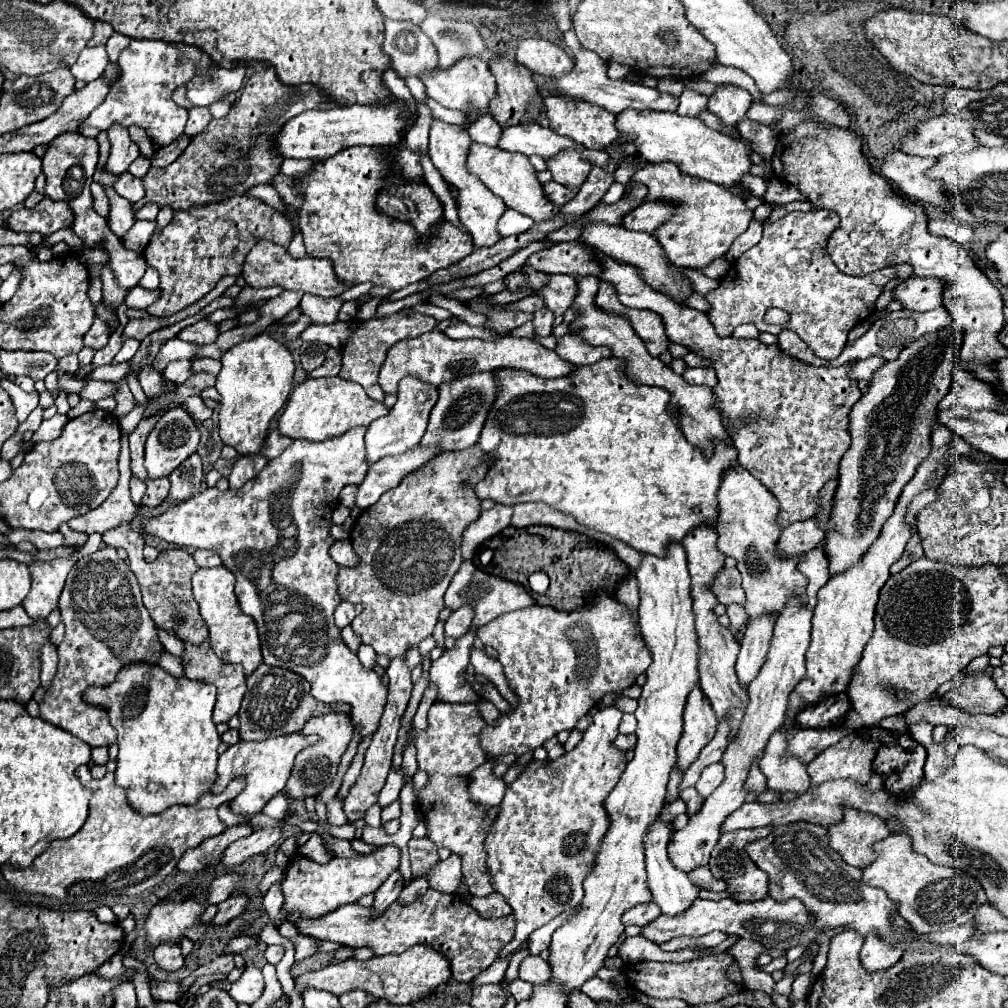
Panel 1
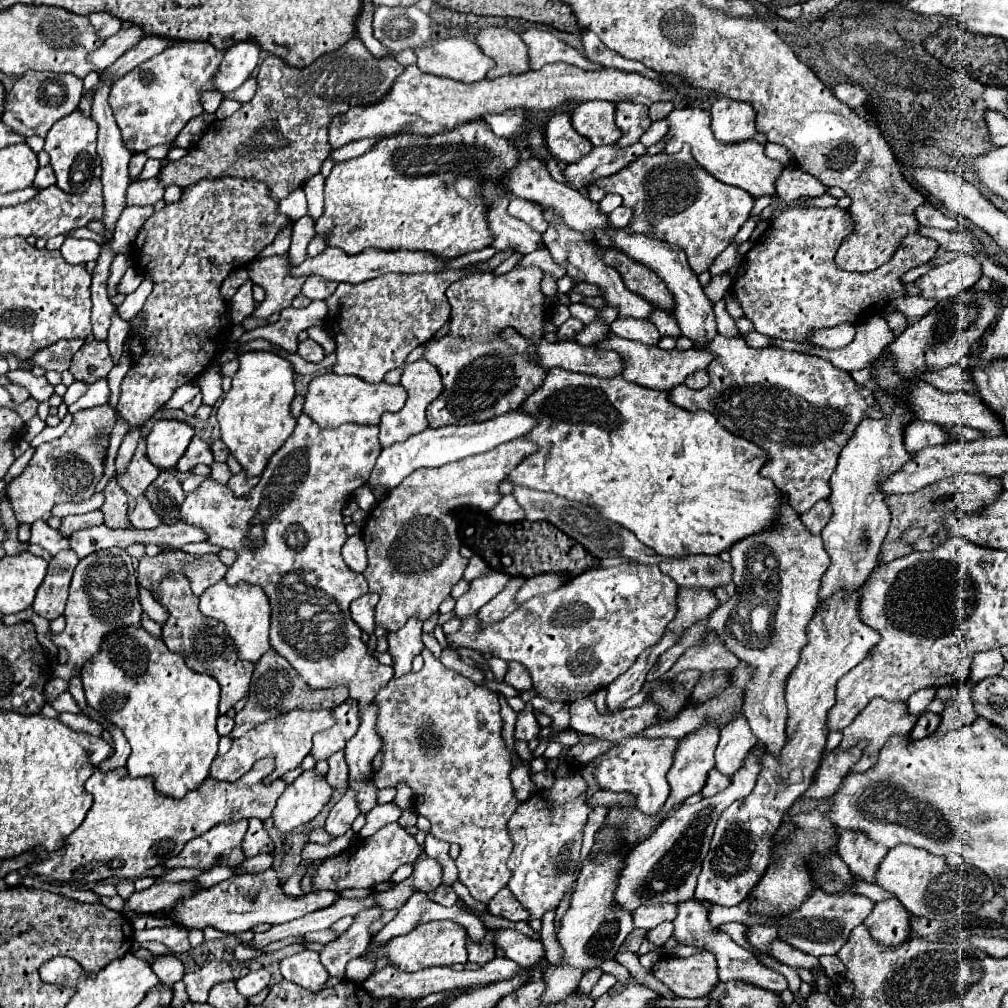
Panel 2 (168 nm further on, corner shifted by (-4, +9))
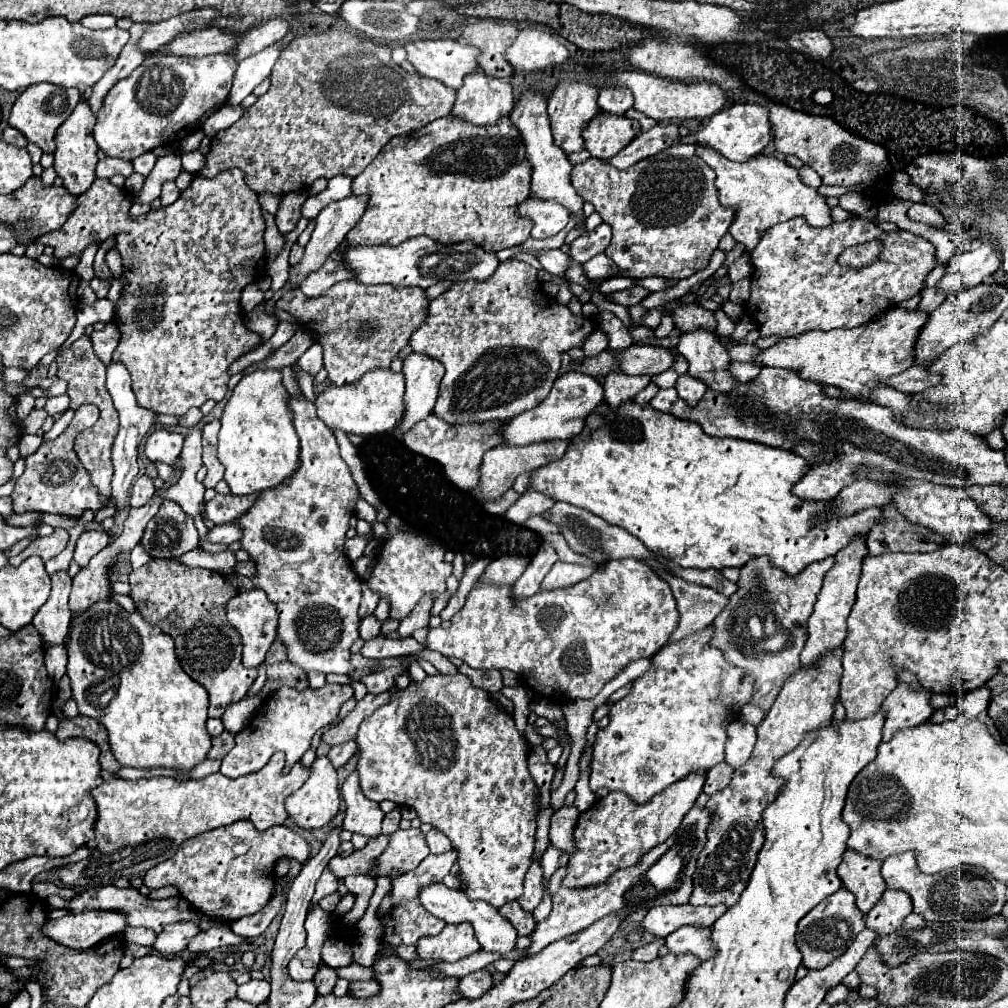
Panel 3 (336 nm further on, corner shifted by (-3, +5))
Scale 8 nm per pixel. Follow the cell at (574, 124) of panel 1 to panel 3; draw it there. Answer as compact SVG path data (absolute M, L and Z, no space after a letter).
M599 109L595 117L583 127L585 149L591 153L591 157L609 159L611 155L617 155L637 135L637 131L637 121Z

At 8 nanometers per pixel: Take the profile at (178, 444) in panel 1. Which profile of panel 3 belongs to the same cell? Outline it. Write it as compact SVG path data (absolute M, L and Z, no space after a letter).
M155 429L145 443L145 455L153 463L173 465L183 449L185 437L181 433L173 433L167 429Z

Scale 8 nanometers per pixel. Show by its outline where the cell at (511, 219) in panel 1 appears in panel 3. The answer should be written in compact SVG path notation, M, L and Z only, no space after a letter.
M525 199L519 203L517 213L519 217L533 221L531 239L553 237L569 223L565 207L559 207L559 203L543 203L541 199Z

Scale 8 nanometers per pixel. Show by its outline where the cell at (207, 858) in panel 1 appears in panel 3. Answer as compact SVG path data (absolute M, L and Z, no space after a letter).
M235 821L185 841L171 859L147 871L143 883L149 889L175 885L181 897L189 899L193 907L203 909L203 913L211 917L235 921L267 905L273 895L275 861L279 857L293 857L303 863L309 857L309 845L283 825L257 831L251 821Z

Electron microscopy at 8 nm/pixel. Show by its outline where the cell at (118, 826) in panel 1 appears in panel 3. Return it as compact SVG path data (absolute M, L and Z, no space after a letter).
M283 752L275 753L263 769L251 775L243 775L239 779L229 779L221 773L207 775L203 779L187 779L187 781L177 781L175 777L151 777L151 779L137 779L137 781L125 781L125 779L111 779L103 781L99 787L91 791L91 797L95 799L97 805L97 821L95 821L95 839L89 845L93 853L77 863L65 865L55 869L59 875L59 881L69 885L69 887L97 887L97 885L109 885L113 877L123 875L141 875L147 869L155 867L157 863L169 859L171 855L177 853L177 847L211 829L229 825L239 819L251 821L259 831L269 829L271 825L281 825L287 819L283 801L287 795L297 791L305 779L309 777L309 769L301 767L301 763L295 763L287 775L283 775L282 770L285 765L285 755Z

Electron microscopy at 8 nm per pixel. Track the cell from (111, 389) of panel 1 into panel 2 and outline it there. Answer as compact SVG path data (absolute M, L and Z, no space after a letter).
M74 381L70 387L68 387L68 391L66 391L66 395L64 395L64 403L66 405L72 405L74 401L78 401L84 393L86 393L86 385L84 383L80 383L80 381Z

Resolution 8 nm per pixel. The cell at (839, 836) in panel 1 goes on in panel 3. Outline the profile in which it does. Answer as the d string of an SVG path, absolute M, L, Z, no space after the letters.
M847 849L843 861L837 869L843 885L857 897L857 907L867 913L885 891L885 881L881 877L881 861L871 859L863 853Z

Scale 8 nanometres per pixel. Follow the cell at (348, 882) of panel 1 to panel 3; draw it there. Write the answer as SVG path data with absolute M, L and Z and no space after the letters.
M399 829L389 835L387 849L373 863L373 877L389 877L391 873L407 873L429 855L425 835L419 829Z

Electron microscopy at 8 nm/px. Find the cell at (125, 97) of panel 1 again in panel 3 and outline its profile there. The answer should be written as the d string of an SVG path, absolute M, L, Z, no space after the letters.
M149 55L129 77L121 79L109 93L103 103L103 109L97 117L93 137L99 149L107 157L119 157L131 161L147 151L153 151L159 145L183 141L189 133L201 129L203 119L227 103L231 91L233 75L237 63L229 55L207 55L207 57L171 57L171 55Z

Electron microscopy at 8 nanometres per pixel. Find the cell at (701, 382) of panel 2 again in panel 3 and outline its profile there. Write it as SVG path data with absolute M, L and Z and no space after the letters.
M685 373L685 375L681 375L681 377L677 379L675 389L677 389L677 393L679 393L681 399L685 399L689 405L695 405L695 403L703 397L707 385L703 385L701 379L695 379L695 377L691 377L689 373Z

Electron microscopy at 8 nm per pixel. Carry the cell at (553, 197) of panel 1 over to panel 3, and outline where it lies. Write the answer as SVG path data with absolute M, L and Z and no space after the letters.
M657 123L651 131L639 133L617 155L613 155L611 159L603 159L603 163L615 169L627 169L627 167L633 167L637 161L657 155L659 151L671 147L677 139L679 139L679 131L675 123Z

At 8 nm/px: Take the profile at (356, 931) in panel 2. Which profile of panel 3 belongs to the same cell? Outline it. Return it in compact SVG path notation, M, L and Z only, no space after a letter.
M321 965L319 967L319 973L315 975L315 985L319 987L319 995L327 995L333 991L339 975L337 975L337 967L329 967L329 965Z

